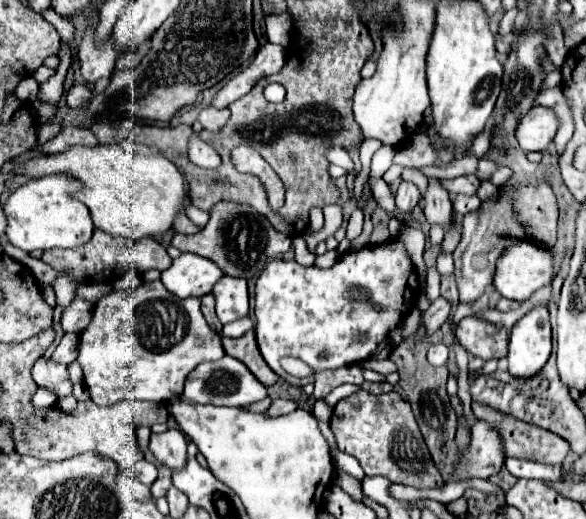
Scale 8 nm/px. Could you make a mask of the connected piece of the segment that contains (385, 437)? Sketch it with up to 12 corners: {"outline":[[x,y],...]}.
{"outline":[[358,390],[334,406],[366,476],[440,488],[411,405]]}

